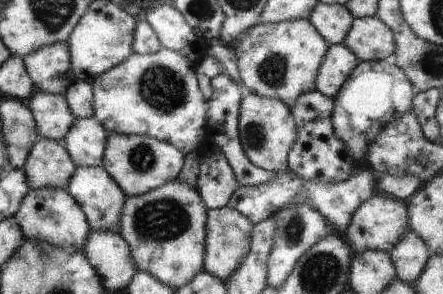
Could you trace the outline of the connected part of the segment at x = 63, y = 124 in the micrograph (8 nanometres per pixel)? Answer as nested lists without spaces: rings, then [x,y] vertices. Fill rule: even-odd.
[[[33,90],[32,96],[24,103],[31,112],[38,138],[62,143],[75,119],[66,104],[64,95],[51,95]]]

